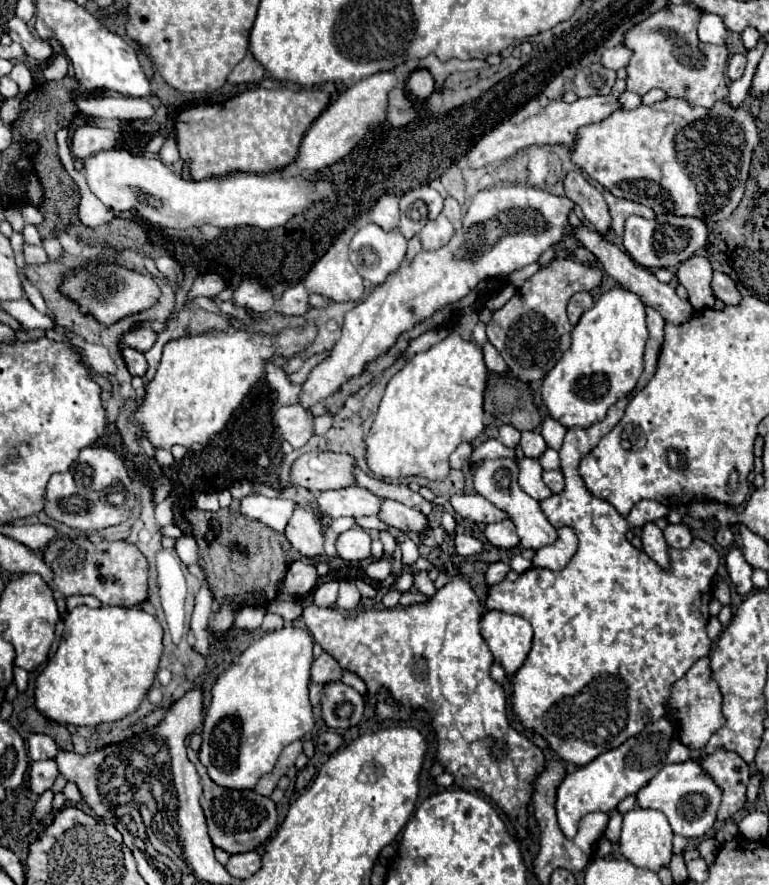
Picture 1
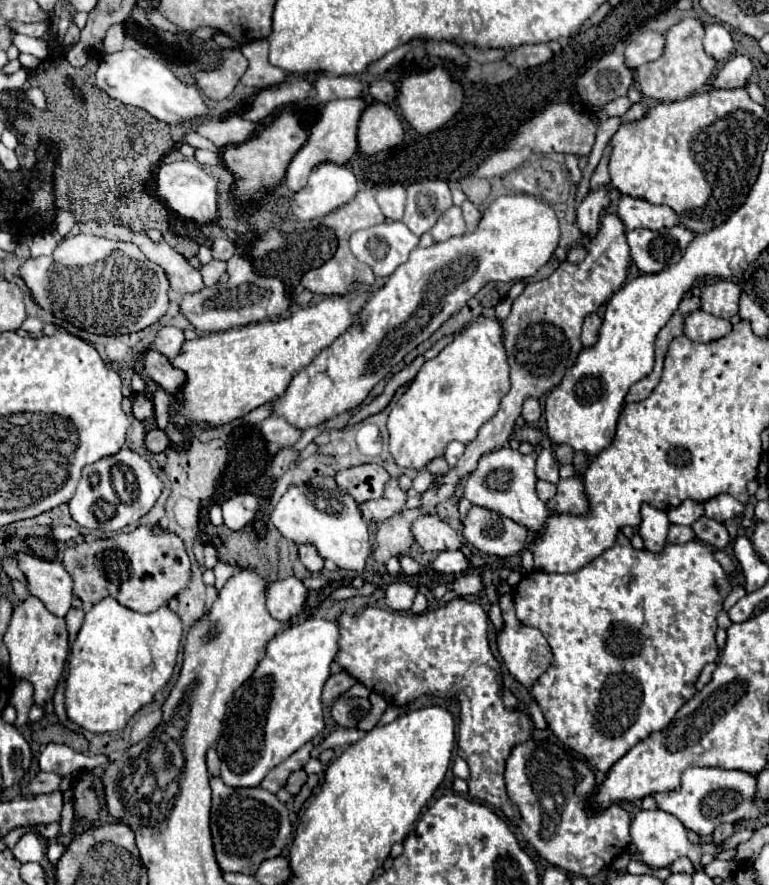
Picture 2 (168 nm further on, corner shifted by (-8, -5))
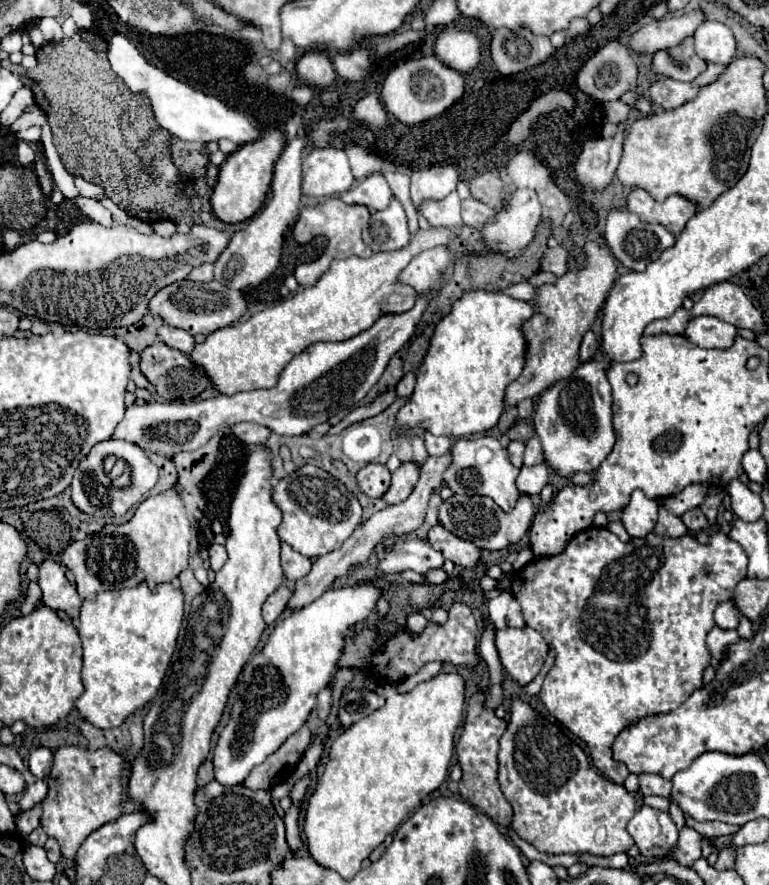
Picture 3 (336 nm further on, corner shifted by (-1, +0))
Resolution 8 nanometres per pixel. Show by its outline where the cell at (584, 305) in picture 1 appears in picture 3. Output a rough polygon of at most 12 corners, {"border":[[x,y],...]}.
{"border":[[588,331],[580,345],[580,361],[596,357],[598,341]]}

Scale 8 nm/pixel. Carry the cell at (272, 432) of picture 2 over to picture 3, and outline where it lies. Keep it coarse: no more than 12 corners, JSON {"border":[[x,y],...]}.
{"border":[[256,423],[230,427],[242,443],[262,445],[270,429]]}

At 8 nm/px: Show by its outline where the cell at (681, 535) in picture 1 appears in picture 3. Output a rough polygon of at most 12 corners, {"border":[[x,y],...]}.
{"border":[[666,507],[658,509],[654,529],[662,537],[680,537],[688,529]]}

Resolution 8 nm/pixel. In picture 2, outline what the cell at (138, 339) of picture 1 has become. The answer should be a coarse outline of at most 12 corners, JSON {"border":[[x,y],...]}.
{"border":[[175,326],[157,332],[153,348],[171,360],[179,354],[183,332]]}

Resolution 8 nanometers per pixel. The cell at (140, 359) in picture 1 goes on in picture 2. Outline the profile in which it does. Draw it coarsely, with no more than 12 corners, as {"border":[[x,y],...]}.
{"border":[[157,350],[143,358],[145,374],[177,394],[185,374]]}

